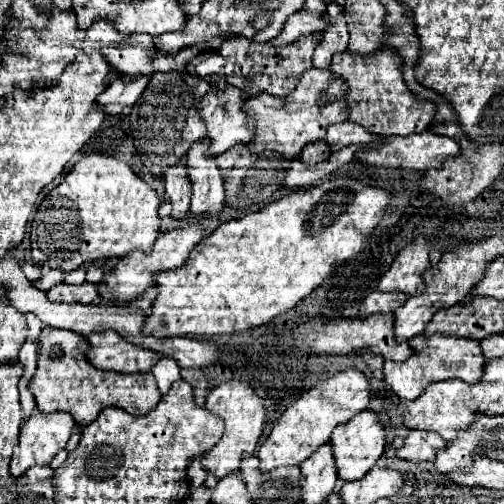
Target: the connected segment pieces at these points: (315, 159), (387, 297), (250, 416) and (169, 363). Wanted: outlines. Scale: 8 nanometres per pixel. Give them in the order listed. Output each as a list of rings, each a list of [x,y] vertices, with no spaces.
[[[314,141],[310,145],[306,145],[300,153],[300,159],[306,163],[306,165],[316,165],[320,161],[326,161],[330,157],[330,147],[326,141]]]
[[[372,291],[360,309],[360,317],[366,317],[366,313],[390,313],[396,311],[398,307],[402,307],[406,303],[408,295],[400,293],[400,291],[392,291],[392,293],[384,293],[384,291]]]
[[[238,379],[224,381],[222,385],[210,389],[204,407],[214,411],[216,415],[220,415],[226,423],[226,431],[224,431],[222,439],[218,441],[218,445],[214,449],[210,449],[202,459],[202,465],[210,473],[214,473],[218,479],[222,479],[240,467],[244,453],[252,455],[256,451],[258,439],[266,425],[266,407],[264,407],[264,401],[258,397],[256,389],[244,381],[238,381]]]
[[[162,357],[162,359],[154,365],[152,375],[154,375],[156,383],[158,383],[160,393],[166,393],[166,391],[170,389],[170,385],[180,379],[180,367],[178,367],[178,363],[176,363],[174,359]]]

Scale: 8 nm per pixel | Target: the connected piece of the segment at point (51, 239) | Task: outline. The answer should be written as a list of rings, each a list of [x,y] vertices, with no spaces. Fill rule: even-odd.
[[[86,153],[36,209],[30,241],[32,259],[54,269],[78,269],[102,257],[122,257],[134,249],[150,253],[160,231],[158,193],[114,155]]]

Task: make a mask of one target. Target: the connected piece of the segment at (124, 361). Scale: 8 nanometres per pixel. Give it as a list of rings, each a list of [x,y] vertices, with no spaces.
[[[114,331],[94,333],[88,337],[88,343],[90,343],[90,351],[88,351],[90,363],[104,371],[148,373],[152,365],[158,361],[158,353],[136,347],[128,343],[124,337],[118,337],[118,333]]]

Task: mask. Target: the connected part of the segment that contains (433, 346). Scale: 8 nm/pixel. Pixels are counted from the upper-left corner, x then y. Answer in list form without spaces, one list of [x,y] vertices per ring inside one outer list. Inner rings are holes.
[[[412,337],[410,345],[414,345],[414,357],[408,357],[402,363],[384,361],[384,381],[392,387],[392,391],[406,401],[414,401],[428,383],[444,381],[444,379],[464,379],[474,383],[484,373],[484,355],[479,341],[466,341],[462,337]],[[446,345],[446,349],[444,349]],[[462,353],[462,355],[460,355]]]

